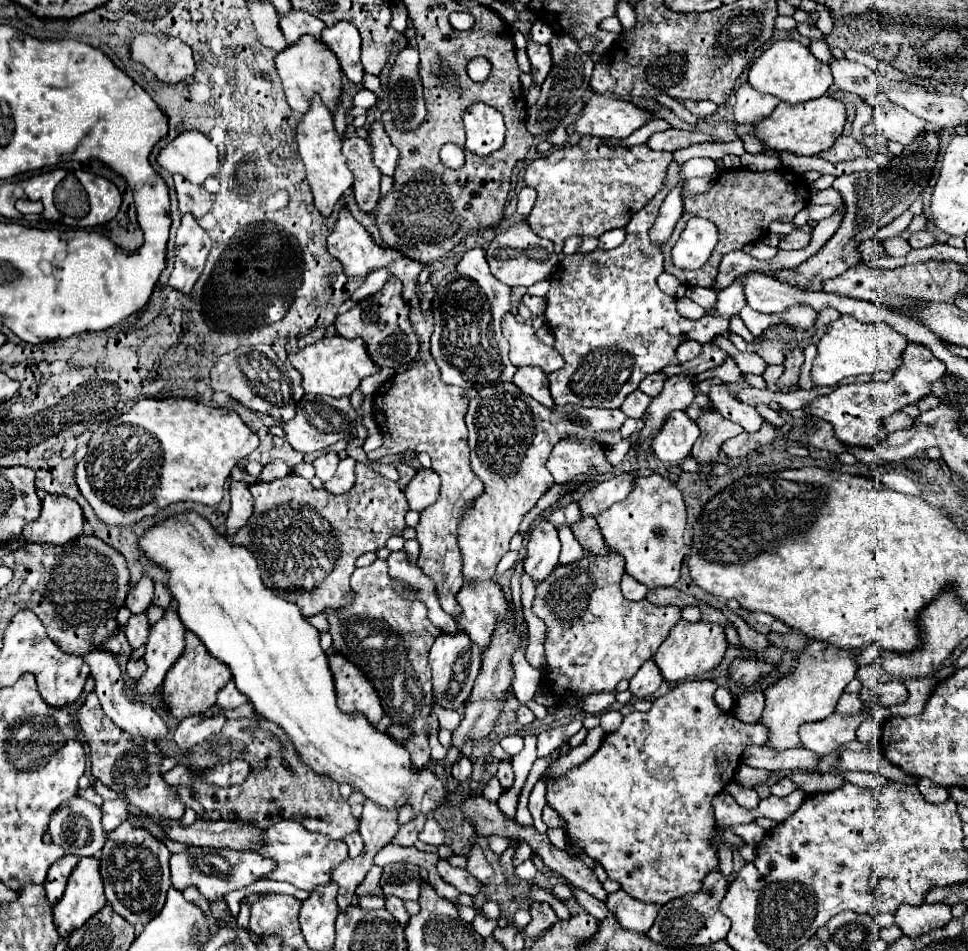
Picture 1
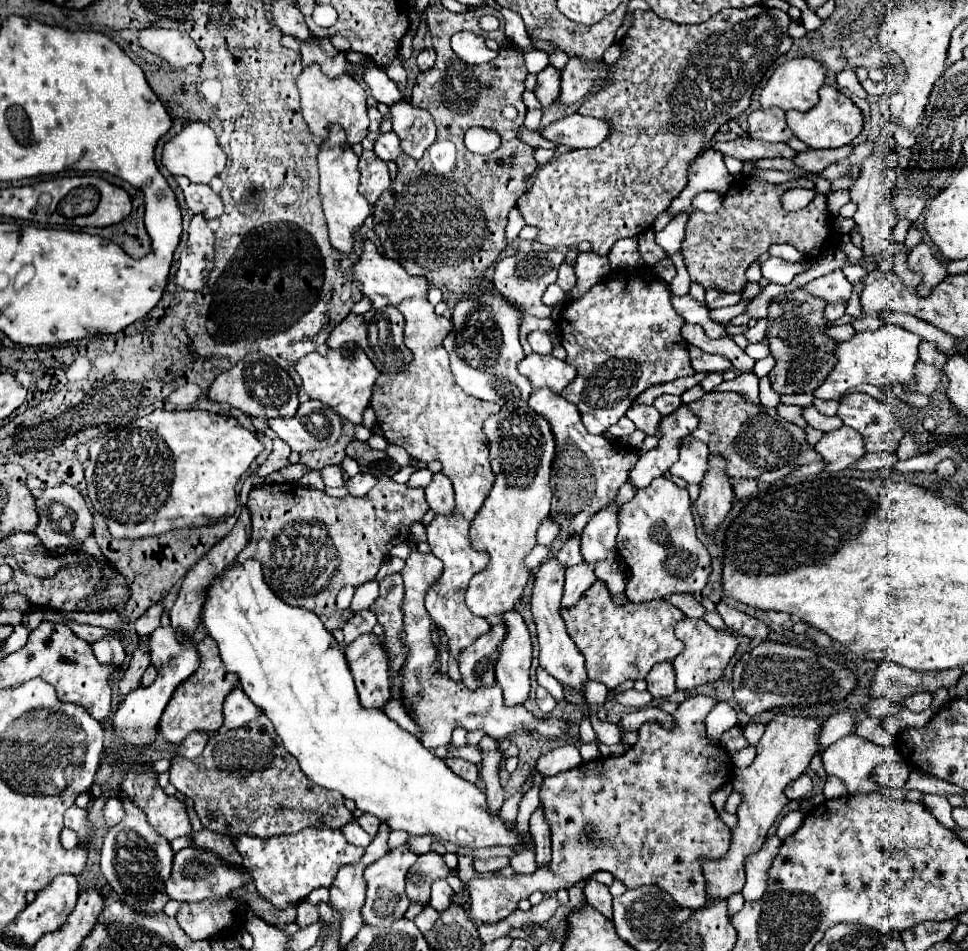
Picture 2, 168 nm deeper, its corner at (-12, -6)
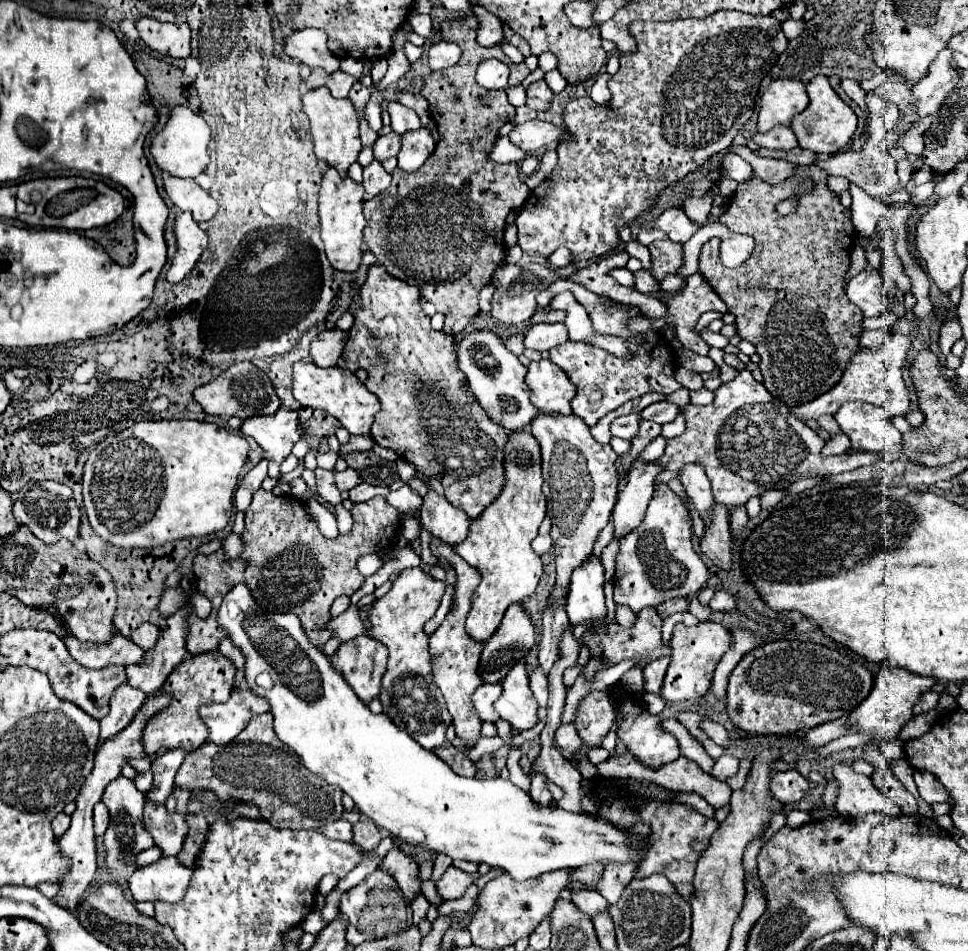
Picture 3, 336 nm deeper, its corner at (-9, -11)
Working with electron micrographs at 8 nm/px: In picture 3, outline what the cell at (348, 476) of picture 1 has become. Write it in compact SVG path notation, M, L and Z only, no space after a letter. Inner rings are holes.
M360 483L356 487L352 487L350 491L350 501L368 501L374 495L388 495L390 489L388 487L378 487L378 485L368 485L368 483Z

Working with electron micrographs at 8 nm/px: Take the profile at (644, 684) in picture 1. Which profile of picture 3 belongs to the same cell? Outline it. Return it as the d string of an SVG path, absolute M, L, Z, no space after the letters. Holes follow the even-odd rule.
M662 657L644 667L644 689L648 693L660 693L668 663L670 663L670 657Z

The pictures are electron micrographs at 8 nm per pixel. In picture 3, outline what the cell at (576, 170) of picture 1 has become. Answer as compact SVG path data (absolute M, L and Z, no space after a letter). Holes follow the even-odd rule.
M716 11L714 15L708 15L706 19L678 19L678 21L668 21L668 23L634 21L634 23L630 23L630 35L636 39L636 51L628 53L628 55L620 55L620 69L610 79L612 99L606 105L598 105L590 97L580 97L580 99L574 99L574 101L570 101L566 105L564 125L572 133L572 139L570 139L570 143L564 143L564 145L556 147L558 165L530 193L528 203L524 203L524 207L518 211L518 217L516 217L518 245L522 247L522 251L538 251L538 253L542 253L542 251L556 251L558 247L568 247L578 259L606 257L612 251L616 251L618 245L620 245L620 235L618 235L620 227L630 225L632 221L640 219L644 211L654 207L656 197L664 189L674 187L686 175L696 171L704 161L708 161L714 153L720 153L720 151L724 151L726 147L732 145L732 139L738 135L740 127L754 113L754 101L756 101L756 95L758 95L760 81L774 67L776 59L786 51L786 43L788 43L788 39L784 37L784 31L782 31L782 23L776 21L772 15L758 17L758 15L750 15L750 13L742 13L742 11Z

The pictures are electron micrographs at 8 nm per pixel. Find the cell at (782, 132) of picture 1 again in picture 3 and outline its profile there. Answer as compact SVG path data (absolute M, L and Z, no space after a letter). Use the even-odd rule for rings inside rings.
M814 77L808 85L808 95L810 95L810 105L792 119L792 131L800 143L802 149L814 151L814 153L838 153L844 147L850 145L852 135L858 127L856 113L836 95L836 91L830 87L826 77Z

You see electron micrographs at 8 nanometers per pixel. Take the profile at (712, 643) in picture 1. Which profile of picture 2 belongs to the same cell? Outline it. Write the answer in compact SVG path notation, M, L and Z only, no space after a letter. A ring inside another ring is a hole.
M683 618L675 626L675 636L685 644L683 652L673 660L679 690L693 690L701 684L719 680L723 676L725 666L737 650L737 636L731 630L715 630L705 620Z

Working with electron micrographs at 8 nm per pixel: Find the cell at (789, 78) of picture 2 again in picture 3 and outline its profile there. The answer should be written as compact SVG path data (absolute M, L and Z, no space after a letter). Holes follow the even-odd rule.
M776 79L768 85L760 101L758 131L768 131L774 125L790 125L792 117L808 105L806 85L798 79Z

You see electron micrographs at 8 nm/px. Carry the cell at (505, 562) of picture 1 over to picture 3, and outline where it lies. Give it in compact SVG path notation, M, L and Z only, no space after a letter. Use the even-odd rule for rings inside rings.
M538 535L534 541L532 541L532 549L538 553L538 555L544 555L546 551L550 551L552 547L552 539L548 535Z

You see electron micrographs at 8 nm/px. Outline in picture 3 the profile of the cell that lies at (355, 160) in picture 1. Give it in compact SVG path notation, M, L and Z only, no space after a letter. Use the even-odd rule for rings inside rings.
M374 159L370 165L366 165L364 167L364 181L362 181L362 185L366 189L364 201L368 201L368 199L372 199L372 197L376 197L380 193L384 193L390 187L390 181L392 181L392 175L386 173L386 169L382 167L380 161Z

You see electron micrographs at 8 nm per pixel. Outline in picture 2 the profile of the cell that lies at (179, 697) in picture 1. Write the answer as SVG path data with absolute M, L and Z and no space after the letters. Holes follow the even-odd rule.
M205 638L197 644L197 654L199 654L199 670L191 674L173 694L171 702L167 704L167 710L161 716L159 722L159 732L163 740L171 744L179 744L183 738L187 738L191 732L207 732L213 734L223 726L223 714L221 714L221 704L225 696L239 684L239 678L231 672L225 670L225 664L219 656L219 648L213 642L213 638Z

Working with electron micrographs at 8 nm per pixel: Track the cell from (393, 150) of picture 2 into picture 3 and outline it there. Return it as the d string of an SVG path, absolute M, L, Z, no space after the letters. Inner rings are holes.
M388 133L376 139L374 143L374 159L384 161L388 157L396 157L400 151L400 135L398 133Z

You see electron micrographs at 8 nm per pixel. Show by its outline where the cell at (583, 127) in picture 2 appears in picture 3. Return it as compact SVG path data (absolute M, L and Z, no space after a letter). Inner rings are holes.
M528 121L522 125L516 125L516 129L510 133L510 139L524 151L538 151L542 147L556 147L560 143L566 143L570 139L568 129L556 127L546 121Z

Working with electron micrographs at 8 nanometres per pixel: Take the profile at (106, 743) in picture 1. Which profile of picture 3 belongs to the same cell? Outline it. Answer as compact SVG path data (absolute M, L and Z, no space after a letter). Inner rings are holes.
M146 801L146 807L144 807L144 827L148 829L148 833L154 837L154 843L164 851L164 855L178 855L180 849L182 849L182 843L186 839L186 833L188 833L188 823L182 815L178 813L168 813L164 805L156 807L156 803L148 803Z

